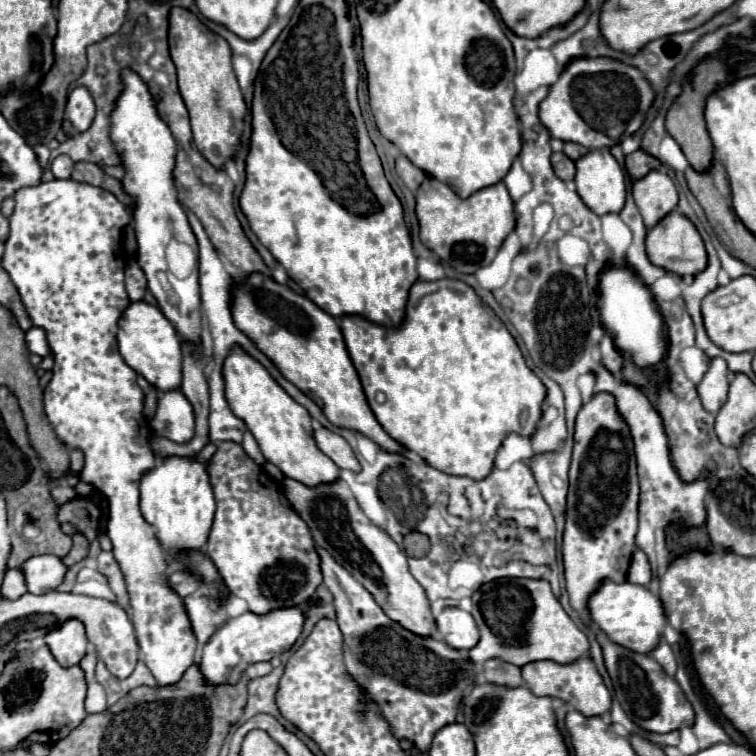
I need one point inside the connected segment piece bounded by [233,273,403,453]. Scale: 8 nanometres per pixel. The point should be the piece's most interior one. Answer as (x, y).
(306, 344)

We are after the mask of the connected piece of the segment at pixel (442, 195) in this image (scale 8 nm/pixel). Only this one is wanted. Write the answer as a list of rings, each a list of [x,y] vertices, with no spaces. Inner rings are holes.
[[[427,177],[417,191],[417,219],[421,225],[421,243],[443,263],[465,275],[473,275],[477,269],[489,265],[517,225],[515,203],[503,183],[479,189],[463,201],[451,187],[433,177]]]

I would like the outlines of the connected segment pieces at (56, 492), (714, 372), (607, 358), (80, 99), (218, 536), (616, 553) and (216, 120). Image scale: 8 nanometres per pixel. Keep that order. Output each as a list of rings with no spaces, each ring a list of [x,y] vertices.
[[[59,485],[59,487],[51,487],[51,497],[55,501],[55,505],[63,505],[67,501],[71,501],[75,497],[75,489],[69,485]]]
[[[715,357],[715,359],[711,359],[709,371],[697,385],[699,399],[705,405],[705,409],[709,409],[711,413],[717,413],[721,409],[721,405],[727,401],[727,389],[729,389],[727,375],[729,375],[727,363],[721,357]]]
[[[605,335],[605,337],[601,339],[599,349],[601,349],[601,361],[603,361],[603,365],[605,365],[611,373],[619,375],[619,369],[621,369],[623,357],[621,357],[621,353],[617,351],[617,347],[613,345],[613,339],[611,339],[609,335]]]
[[[75,87],[73,93],[67,99],[67,109],[65,109],[67,119],[71,121],[73,129],[79,133],[85,133],[95,117],[95,103],[91,93],[85,87]]]
[[[223,441],[207,465],[213,481],[217,511],[204,551],[221,573],[225,585],[233,595],[245,599],[253,613],[267,613],[269,609],[305,603],[323,583],[321,557],[315,549],[309,527],[287,503],[281,485],[270,478],[235,441]]]
[[[595,393],[579,411],[575,447],[569,469],[567,525],[563,533],[563,565],[571,607],[587,619],[587,599],[603,579],[623,583],[639,521],[639,483],[633,439],[611,393]]]
[[[175,7],[169,15],[169,51],[177,67],[179,91],[189,109],[193,141],[201,155],[215,169],[223,169],[223,165],[235,157],[241,145],[245,127],[243,119],[247,115],[247,105],[233,71],[231,47],[223,37],[211,33],[197,19],[197,15],[187,9]]]

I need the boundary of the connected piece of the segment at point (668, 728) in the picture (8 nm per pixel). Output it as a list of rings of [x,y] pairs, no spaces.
[[[597,633],[597,639],[603,647],[603,657],[605,657],[605,665],[611,675],[611,681],[613,681],[615,697],[621,703],[627,717],[637,727],[641,727],[643,731],[651,731],[651,733],[671,733],[683,727],[693,727],[695,713],[685,693],[681,691],[677,681],[669,677],[651,655],[635,653],[621,645],[615,645],[603,633]]]

